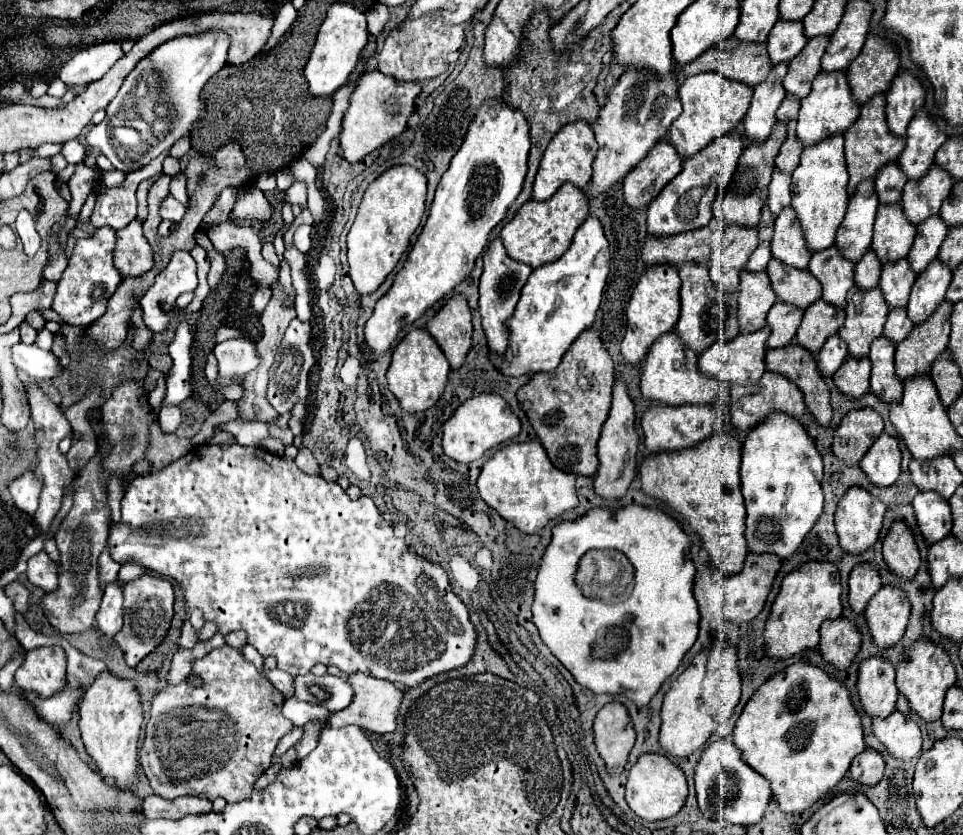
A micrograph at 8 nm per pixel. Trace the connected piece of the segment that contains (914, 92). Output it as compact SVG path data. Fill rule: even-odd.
M901 72L893 78L887 90L887 124L893 128L895 134L905 136L905 130L911 118L925 102L925 88L923 84L911 74Z

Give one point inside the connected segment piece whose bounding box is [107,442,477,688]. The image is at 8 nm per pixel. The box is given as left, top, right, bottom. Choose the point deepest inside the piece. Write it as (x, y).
(258, 545)

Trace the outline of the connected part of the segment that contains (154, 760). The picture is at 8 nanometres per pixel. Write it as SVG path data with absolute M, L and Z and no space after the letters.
M231 646L211 650L205 658L193 664L193 672L203 678L201 688L191 688L185 680L177 686L165 686L151 704L151 718L147 722L147 736L141 748L141 766L147 774L151 788L161 798L179 798L185 794L205 796L215 800L217 796L227 802L247 800L259 776L263 776L275 752L277 742L285 736L293 724L281 712L285 696L249 662L243 652Z

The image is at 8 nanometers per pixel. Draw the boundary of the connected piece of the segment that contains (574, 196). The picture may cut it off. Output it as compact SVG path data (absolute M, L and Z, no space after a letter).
M567 182L549 200L543 202L527 200L517 210L517 214L503 226L501 240L511 258L517 258L519 262L529 264L531 268L539 268L547 262L561 258L561 254L571 246L575 230L587 216L589 216L589 204L585 194L577 186Z

